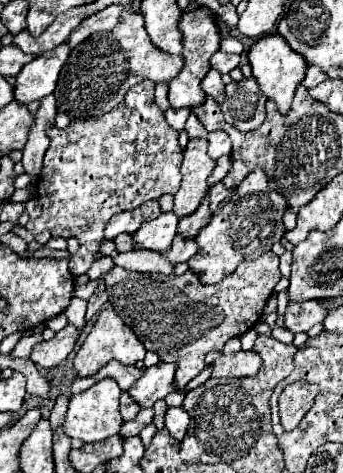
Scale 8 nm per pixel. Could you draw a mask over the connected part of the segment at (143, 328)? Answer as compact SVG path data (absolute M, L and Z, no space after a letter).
M272 251L264 253L254 261L242 261L234 273L230 273L218 285L202 285L194 271L184 275L150 275L132 273L120 267L112 267L96 281L88 281L76 287L74 295L80 299L90 299L100 281L106 283L106 293L110 305L120 315L120 319L138 335L148 351L158 353L164 361L174 361L176 375L174 387L184 389L190 379L194 379L206 367L204 355L208 351L222 352L228 339L244 335L252 329L264 311L274 285L280 281L278 271L280 257Z

